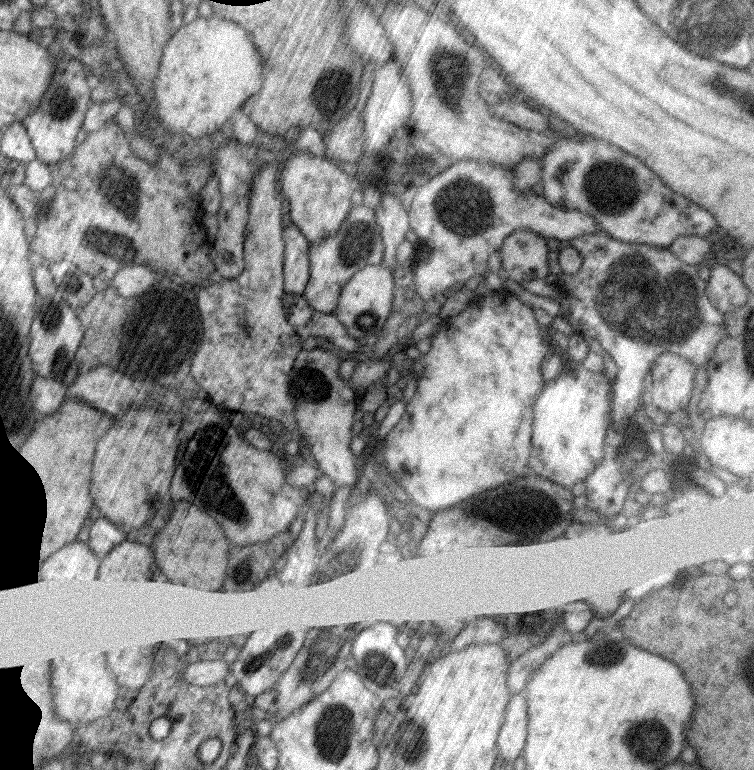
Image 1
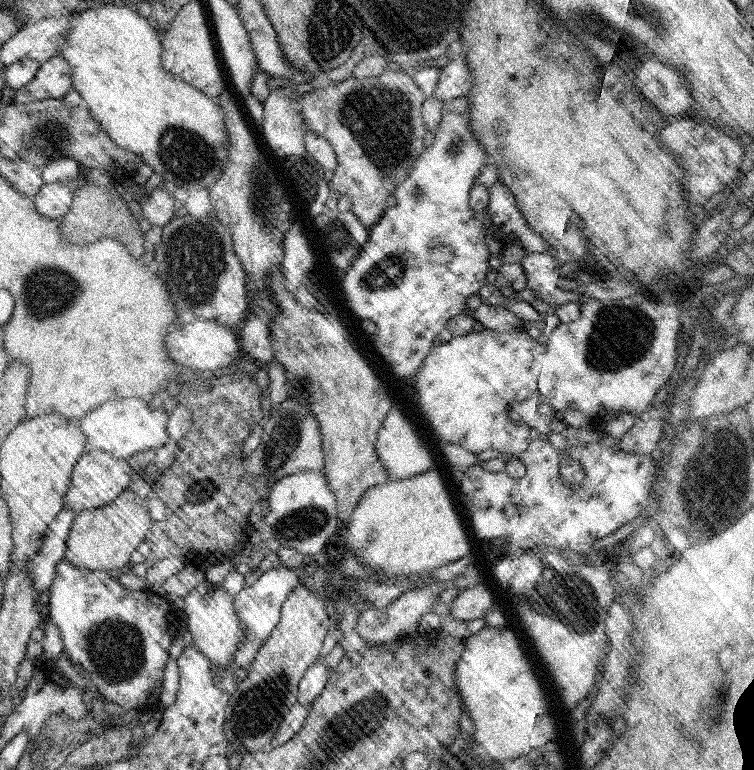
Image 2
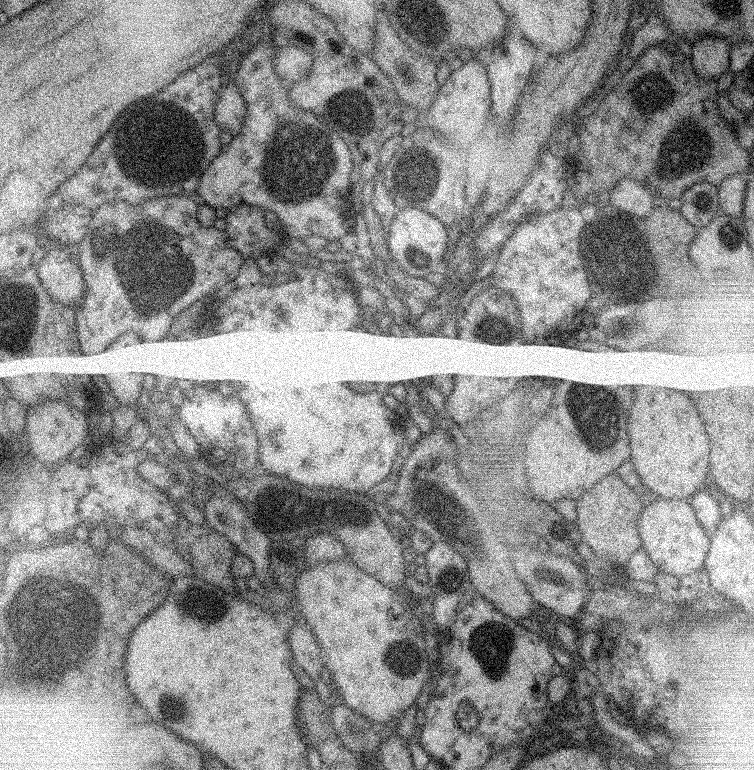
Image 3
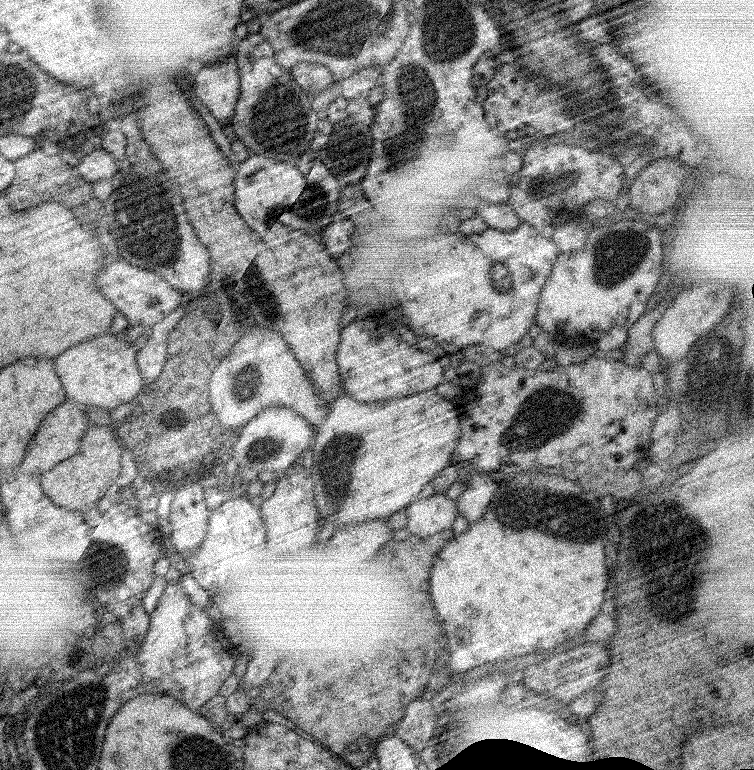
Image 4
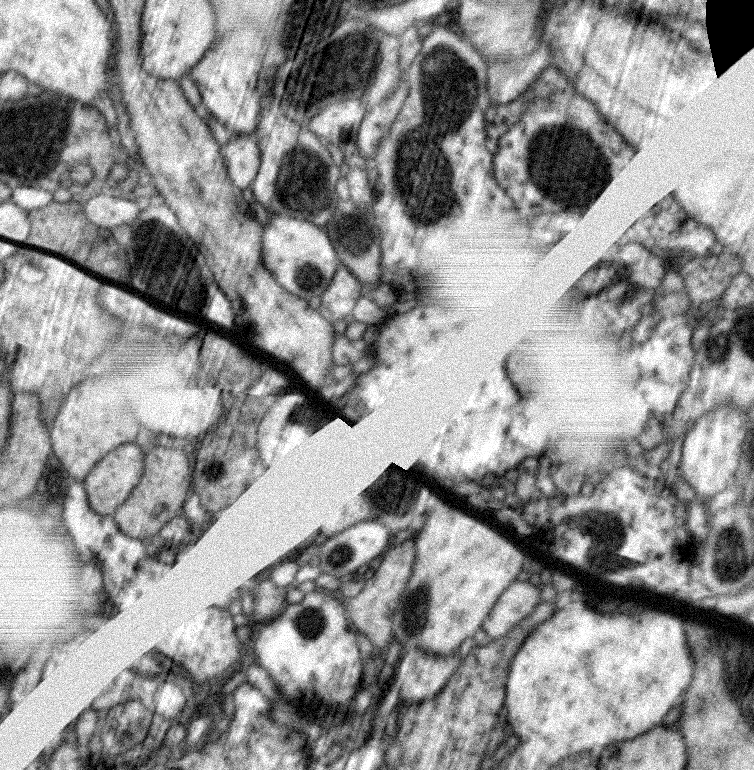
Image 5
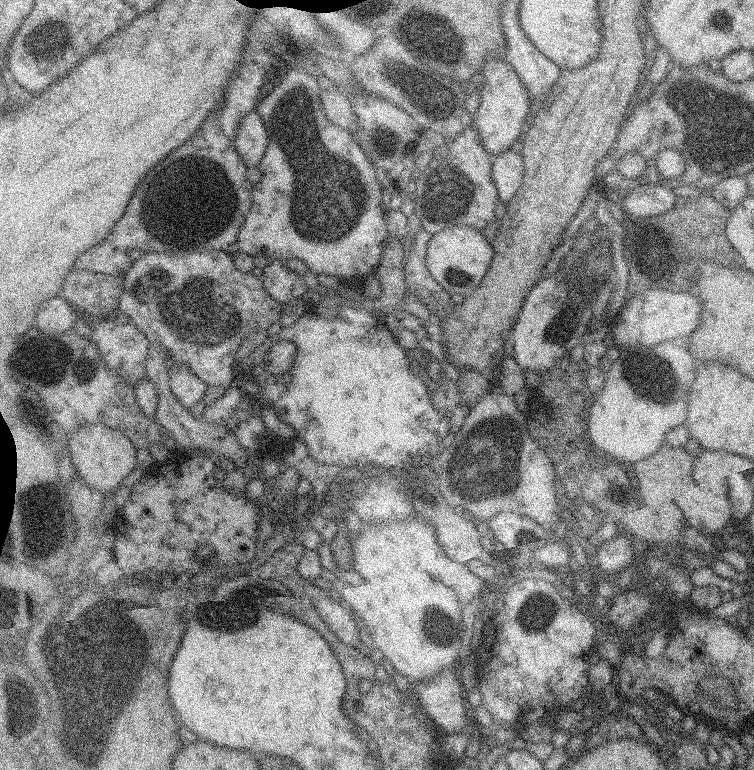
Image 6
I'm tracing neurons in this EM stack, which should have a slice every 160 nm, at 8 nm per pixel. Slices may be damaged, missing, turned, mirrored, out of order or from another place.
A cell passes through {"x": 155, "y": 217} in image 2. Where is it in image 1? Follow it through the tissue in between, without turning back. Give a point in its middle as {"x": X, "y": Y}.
{"x": 132, "y": 280}

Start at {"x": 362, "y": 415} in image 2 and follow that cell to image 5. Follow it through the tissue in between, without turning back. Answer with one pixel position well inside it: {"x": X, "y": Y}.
{"x": 286, "y": 347}

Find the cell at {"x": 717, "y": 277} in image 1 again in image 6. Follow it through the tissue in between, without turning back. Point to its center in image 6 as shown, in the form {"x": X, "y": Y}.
{"x": 123, "y": 347}

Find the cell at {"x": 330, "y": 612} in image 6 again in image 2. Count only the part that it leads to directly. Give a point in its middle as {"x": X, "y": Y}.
{"x": 470, "y": 605}

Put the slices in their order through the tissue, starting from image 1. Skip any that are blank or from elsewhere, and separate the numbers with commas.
1, 3, 6, 5, 4, 2

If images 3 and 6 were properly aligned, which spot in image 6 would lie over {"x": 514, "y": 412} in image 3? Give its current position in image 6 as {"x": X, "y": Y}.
{"x": 570, "y": 389}

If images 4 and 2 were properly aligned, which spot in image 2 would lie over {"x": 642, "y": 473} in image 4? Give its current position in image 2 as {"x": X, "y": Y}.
{"x": 635, "y": 554}

